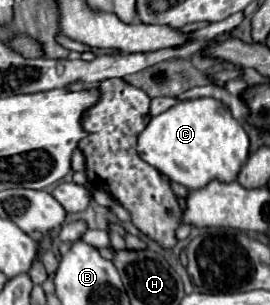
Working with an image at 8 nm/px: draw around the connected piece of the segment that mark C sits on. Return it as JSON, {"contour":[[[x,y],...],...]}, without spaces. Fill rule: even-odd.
{"contour":[[[197,98],[183,100],[167,112],[153,116],[139,136],[137,152],[171,182],[199,190],[211,180],[233,182],[237,178],[249,156],[249,136],[221,100]]]}

